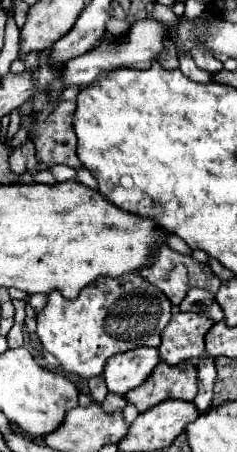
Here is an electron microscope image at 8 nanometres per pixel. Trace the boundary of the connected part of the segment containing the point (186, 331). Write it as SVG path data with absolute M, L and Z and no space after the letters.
M175 313L171 317L171 323L167 323L167 327L163 329L163 339L157 349L159 357L171 365L193 357L203 357L203 337L211 325L213 323L203 315Z

